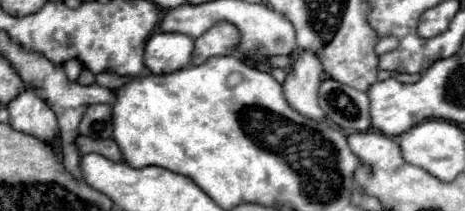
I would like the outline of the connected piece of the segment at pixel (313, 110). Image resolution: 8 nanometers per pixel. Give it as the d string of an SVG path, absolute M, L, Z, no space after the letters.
M301 49L283 83L283 93L289 105L313 121L325 121L325 115L317 103L317 89L321 83L321 75L323 65L315 57L315 53Z

